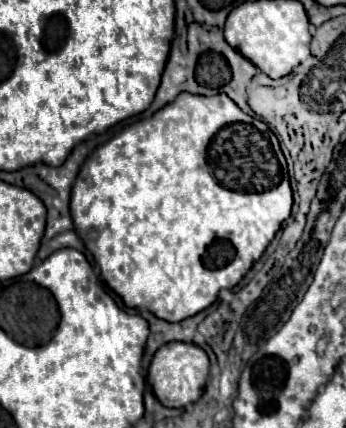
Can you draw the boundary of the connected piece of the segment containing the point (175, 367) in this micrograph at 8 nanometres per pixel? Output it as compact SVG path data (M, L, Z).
M166 343L162 345L150 363L148 369L148 383L158 397L158 401L166 407L186 407L194 403L204 393L206 377L208 377L208 355L194 343Z

